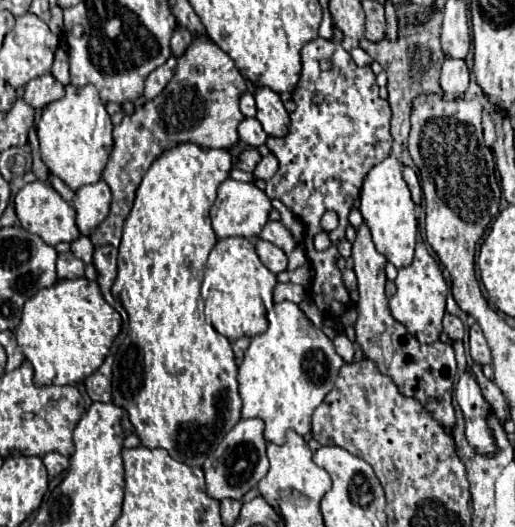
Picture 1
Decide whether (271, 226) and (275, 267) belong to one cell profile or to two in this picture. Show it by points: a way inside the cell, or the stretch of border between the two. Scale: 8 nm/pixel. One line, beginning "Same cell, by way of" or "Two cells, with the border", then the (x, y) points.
Two cells, with the border (257, 238), (260, 238), (264, 241), (269, 241), (270, 243), (273, 243), (274, 245), (280, 247), (281, 250), (284, 250), (285, 254), (289, 254)

